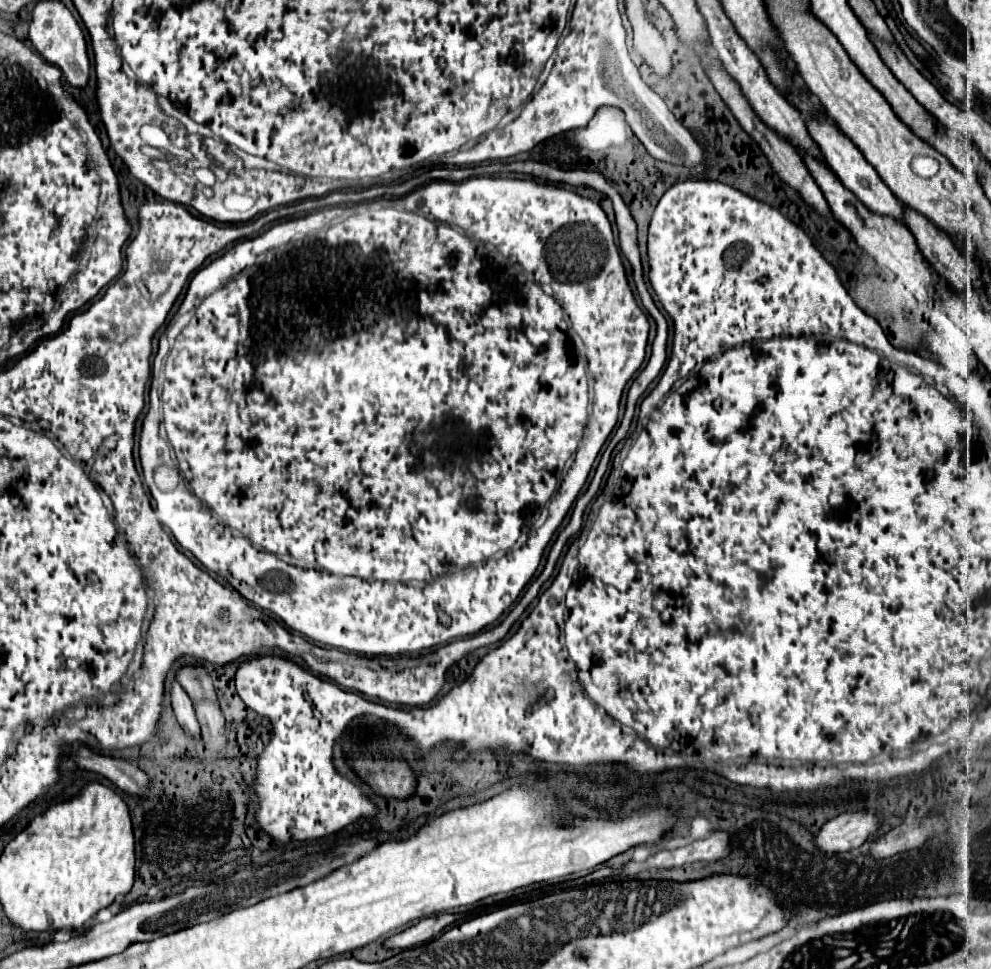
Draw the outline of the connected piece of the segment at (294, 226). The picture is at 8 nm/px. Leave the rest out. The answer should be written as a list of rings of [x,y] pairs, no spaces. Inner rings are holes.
[[[473,176],[473,177],[471,177],[471,178],[466,178],[466,180],[462,180],[462,181],[460,181],[460,180],[458,180],[458,182],[452,182],[452,180],[434,180],[434,182],[428,182],[428,184],[426,184],[426,186],[422,186],[422,188],[418,188],[418,190],[414,190],[414,192],[410,192],[410,194],[408,194],[408,196],[402,196],[402,197],[396,197],[396,198],[392,198],[392,199],[391,199],[391,198],[390,198],[390,199],[389,199],[389,198],[385,198],[385,197],[383,197],[383,198],[379,198],[379,199],[375,199],[375,200],[372,200],[372,201],[368,201],[368,202],[364,202],[364,203],[359,203],[359,204],[356,204],[356,205],[353,205],[353,206],[352,206],[352,207],[346,207],[346,208],[345,208],[345,207],[341,207],[341,206],[336,206],[336,207],[330,207],[330,208],[324,208],[324,209],[321,209],[321,210],[319,210],[319,211],[314,211],[314,212],[312,212],[312,213],[309,213],[309,214],[307,214],[307,215],[306,215],[306,216],[304,216],[304,217],[301,217],[301,218],[296,218],[296,219],[289,219],[289,220],[288,220],[288,222],[281,222],[281,223],[278,223],[278,224],[275,224],[275,225],[274,225],[274,226],[272,226],[272,227],[271,227],[271,228],[270,228],[270,229],[269,229],[269,230],[267,230],[267,231],[266,231],[266,232],[264,232],[264,233],[262,233],[262,234],[260,234],[260,235],[259,235],[259,236],[256,236],[256,238],[250,238],[250,240],[242,240],[242,241],[240,241],[240,242],[238,242],[238,243],[237,243],[237,244],[236,244],[236,245],[234,245],[234,248],[231,248],[231,249],[229,249],[229,250],[228,250],[228,251],[226,251],[226,252],[225,252],[225,253],[224,253],[224,254],[223,254],[223,255],[222,255],[222,256],[220,256],[220,257],[219,257],[219,258],[216,258],[216,260],[218,260],[218,264],[214,264],[214,262],[210,262],[210,264],[208,264],[208,266],[204,266],[204,268],[200,268],[200,276],[198,276],[198,274],[196,274],[196,276],[194,276],[194,278],[192,278],[192,282],[190,282],[190,286],[188,286],[188,292],[186,292],[186,298],[184,298],[184,300],[183,300],[183,302],[182,302],[182,304],[181,304],[181,305],[180,305],[180,307],[179,307],[179,309],[178,309],[178,311],[177,311],[177,313],[176,313],[176,314],[175,314],[175,315],[174,315],[174,317],[173,317],[173,318],[180,318],[180,320],[171,320],[171,321],[170,321],[170,323],[169,323],[169,325],[168,325],[168,326],[167,326],[167,328],[166,328],[166,330],[165,330],[165,332],[164,332],[164,334],[163,334],[163,335],[162,335],[162,336],[161,336],[161,338],[160,338],[160,340],[159,340],[159,347],[158,347],[158,351],[157,351],[157,353],[156,353],[156,355],[155,355],[155,357],[154,357],[154,360],[153,360],[153,364],[152,364],[152,373],[151,373],[151,390],[150,390],[150,403],[149,403],[149,411],[148,411],[148,414],[146,414],[146,418],[144,418],[144,424],[142,424],[142,436],[140,436],[140,462],[142,462],[142,470],[144,470],[144,482],[146,482],[146,486],[148,486],[148,488],[150,488],[150,494],[152,494],[152,498],[154,498],[154,500],[156,500],[156,510],[158,510],[158,514],[160,514],[160,522],[162,522],[162,524],[166,524],[166,526],[168,526],[168,528],[170,528],[170,532],[172,532],[172,534],[174,534],[174,538],[176,538],[176,540],[178,540],[178,544],[180,544],[180,546],[182,546],[182,548],[186,548],[186,550],[190,550],[190,552],[192,552],[192,554],[194,554],[194,556],[196,556],[196,558],[198,558],[198,560],[200,560],[200,562],[202,562],[202,564],[204,564],[204,566],[206,566],[206,568],[208,568],[208,571],[209,571],[209,572],[215,572],[215,573],[216,573],[216,574],[218,574],[218,576],[222,576],[222,578],[226,578],[226,580],[228,580],[228,582],[230,582],[230,584],[232,584],[232,586],[234,586],[234,588],[236,588],[236,590],[238,590],[238,592],[240,592],[240,594],[242,594],[242,596],[244,596],[244,598],[246,598],[246,600],[250,600],[250,602],[252,602],[252,604],[256,604],[256,606],[258,606],[258,608],[262,608],[262,610],[270,610],[270,612],[274,612],[274,614],[276,614],[276,616],[278,616],[278,618],[282,618],[282,622],[284,622],[284,624],[286,624],[286,626],[288,626],[288,628],[292,628],[292,630],[296,630],[296,632],[300,632],[300,634],[304,634],[304,636],[306,636],[306,638],[310,638],[310,640],[314,640],[314,642],[322,642],[322,644],[328,644],[328,646],[332,646],[332,648],[340,648],[340,650],[348,650],[348,652],[356,652],[356,654],[364,654],[364,656],[378,656],[378,654],[384,654],[384,656],[398,656],[398,654],[410,654],[410,652],[420,652],[420,650],[426,650],[426,648],[436,648],[436,646],[440,646],[440,644],[448,644],[448,640],[452,640],[452,638],[460,638],[460,636],[470,636],[470,634],[476,634],[476,632],[480,632],[480,630],[482,630],[482,628],[486,628],[486,626],[488,626],[488,624],[492,624],[492,622],[496,622],[496,623],[495,623],[495,625],[497,625],[497,624],[499,624],[499,623],[500,623],[500,622],[501,622],[501,621],[502,621],[502,620],[503,620],[503,619],[504,619],[504,618],[505,618],[505,617],[506,617],[506,616],[507,616],[507,615],[508,615],[508,613],[509,613],[509,612],[510,612],[510,611],[511,611],[511,609],[508,609],[508,608],[510,608],[510,606],[512,606],[512,604],[514,604],[514,603],[515,603],[515,602],[516,602],[516,601],[517,601],[517,599],[518,599],[518,597],[519,597],[519,595],[520,595],[520,593],[521,593],[521,592],[522,592],[522,590],[523,590],[523,589],[524,589],[524,588],[525,588],[525,587],[526,587],[526,584],[528,584],[528,582],[530,582],[530,580],[531,580],[531,579],[532,579],[532,578],[533,578],[533,579],[536,579],[536,578],[537,578],[537,577],[538,577],[538,576],[539,576],[539,575],[540,575],[540,572],[542,572],[542,570],[543,570],[543,569],[544,569],[544,566],[545,566],[545,564],[546,564],[546,558],[547,558],[547,557],[548,557],[548,553],[549,553],[549,551],[550,551],[550,548],[551,548],[551,546],[552,546],[552,544],[553,544],[553,543],[554,543],[554,542],[555,542],[555,540],[556,540],[556,538],[557,538],[557,536],[558,536],[558,534],[559,534],[559,533],[560,533],[560,532],[561,532],[561,531],[562,531],[562,530],[563,530],[563,529],[564,529],[564,528],[565,528],[565,527],[566,527],[566,526],[567,526],[567,524],[568,524],[568,523],[569,523],[569,521],[570,521],[570,518],[571,518],[571,514],[572,514],[572,511],[569,511],[569,512],[568,512],[568,510],[570,510],[570,506],[572,506],[572,502],[574,502],[574,500],[576,500],[576,496],[578,496],[578,492],[580,492],[580,491],[581,491],[581,490],[582,490],[582,486],[584,486],[584,487],[583,487],[583,490],[586,490],[586,488],[587,488],[587,487],[588,487],[588,485],[589,485],[589,483],[590,483],[590,482],[591,482],[591,480],[592,480],[592,478],[593,478],[593,476],[594,476],[594,474],[595,474],[595,471],[596,471],[596,468],[597,468],[597,466],[598,466],[598,464],[599,464],[599,461],[600,461],[600,459],[601,459],[601,456],[602,456],[602,454],[603,454],[603,452],[604,452],[604,451],[605,451],[605,449],[606,449],[606,447],[607,447],[607,445],[608,445],[608,443],[609,443],[609,441],[610,441],[610,439],[611,439],[611,438],[612,438],[612,436],[613,436],[613,435],[614,435],[614,433],[615,433],[615,431],[616,431],[616,429],[617,429],[617,427],[618,427],[618,425],[619,425],[619,424],[620,424],[620,422],[621,422],[621,419],[622,419],[622,417],[623,417],[623,415],[624,415],[624,412],[625,412],[625,408],[626,408],[626,402],[627,402],[627,396],[628,396],[628,390],[629,390],[629,389],[630,389],[630,386],[631,386],[631,384],[632,384],[632,382],[633,382],[633,380],[634,380],[634,378],[635,378],[635,377],[636,377],[636,376],[638,376],[638,375],[639,375],[639,373],[640,373],[640,371],[641,371],[641,370],[643,370],[643,369],[644,369],[644,368],[645,368],[645,367],[646,367],[646,364],[647,364],[647,363],[648,363],[648,360],[649,360],[649,358],[650,358],[650,356],[651,356],[651,352],[652,352],[652,344],[653,344],[653,341],[654,341],[654,338],[655,338],[655,336],[656,336],[656,323],[655,323],[655,321],[654,321],[654,320],[653,320],[653,319],[652,319],[652,318],[651,318],[651,317],[650,317],[650,316],[649,316],[649,324],[648,324],[648,318],[646,318],[646,316],[644,316],[644,312],[642,312],[642,310],[640,310],[640,308],[638,308],[638,305],[640,305],[640,306],[641,306],[641,307],[642,307],[642,303],[641,303],[641,300],[640,300],[640,297],[639,297],[639,294],[638,294],[638,291],[637,291],[637,288],[636,288],[636,286],[635,286],[635,283],[634,283],[634,280],[633,280],[633,277],[632,277],[632,268],[631,268],[631,265],[630,265],[630,263],[629,263],[629,262],[628,262],[628,260],[627,260],[627,259],[626,259],[626,258],[625,258],[625,257],[622,257],[622,260],[620,260],[620,252],[618,252],[618,248],[616,248],[616,244],[614,244],[614,239],[615,239],[615,241],[616,241],[616,242],[618,242],[618,230],[617,230],[617,226],[616,226],[616,221],[615,221],[615,214],[614,214],[614,222],[608,222],[608,219],[609,219],[609,221],[610,221],[610,218],[606,218],[606,214],[604,214],[604,210],[602,210],[602,208],[600,208],[600,206],[598,206],[598,204],[596,204],[596,202],[592,202],[592,200],[588,200],[588,198],[582,198],[582,196],[578,196],[578,194],[574,194],[574,192],[570,192],[570,190],[566,190],[566,188],[558,188],[558,186],[550,186],[550,184],[536,184],[536,182],[534,182],[534,180],[512,180],[512,178],[510,178],[510,177],[491,177],[491,176]],[[322,210],[330,210],[330,212],[328,212],[328,226],[330,226],[330,228],[326,228],[326,230],[324,230],[324,226],[322,226],[322,228],[316,228],[316,226],[314,226],[314,224],[312,224],[312,214],[316,214],[316,212],[322,212]],[[230,272],[232,272],[232,276],[234,276],[234,280],[230,280],[230,284],[228,284],[228,274],[230,274]],[[540,284],[550,284],[550,288],[549,288],[549,296],[548,296],[548,294],[544,294],[544,292],[542,292],[542,288],[540,288]],[[280,556],[288,556],[288,558],[294,558],[294,560],[300,560],[300,562],[298,562],[298,564],[304,564],[304,566],[294,566],[294,564],[288,564],[288,562],[284,562],[284,560],[280,560]],[[350,576],[356,576],[356,578],[361,578],[361,582],[348,582],[348,581],[349,581],[349,578],[350,578]]]

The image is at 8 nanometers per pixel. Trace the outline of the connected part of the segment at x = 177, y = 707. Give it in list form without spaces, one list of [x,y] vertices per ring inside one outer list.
[[[174,680],[172,686],[170,686],[170,704],[172,704],[172,710],[174,710],[180,726],[182,726],[190,736],[198,736],[198,734],[200,734],[200,724],[198,724],[198,720],[196,720],[192,700],[190,700],[190,696],[186,694],[186,690],[184,690],[176,680]]]

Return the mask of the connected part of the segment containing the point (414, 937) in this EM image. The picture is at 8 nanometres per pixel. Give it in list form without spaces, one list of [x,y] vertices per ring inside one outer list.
[[[438,914],[438,916],[430,916],[430,918],[424,918],[416,924],[412,924],[410,928],[406,928],[404,932],[398,932],[394,936],[390,936],[386,942],[384,942],[384,948],[400,948],[400,950],[406,950],[406,948],[412,948],[412,946],[418,946],[418,944],[424,944],[432,938],[436,938],[446,926],[454,924],[458,920],[456,914]]]

